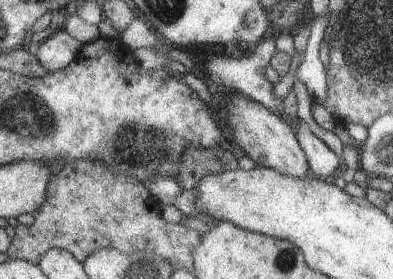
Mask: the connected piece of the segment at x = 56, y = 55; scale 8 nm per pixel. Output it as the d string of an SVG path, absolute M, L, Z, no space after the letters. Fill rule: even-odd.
M60 28L42 43L35 56L46 71L56 71L65 68L80 48L80 42L70 37L64 28Z

